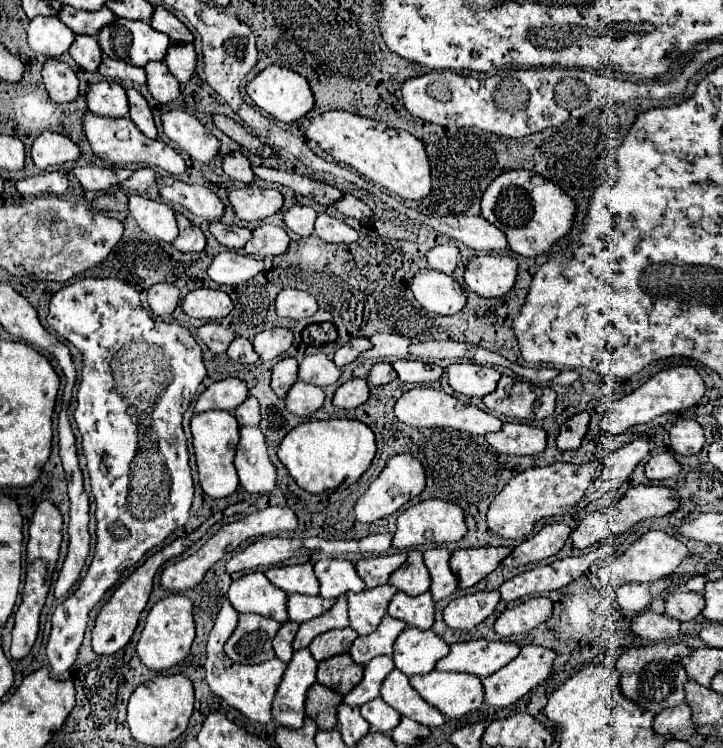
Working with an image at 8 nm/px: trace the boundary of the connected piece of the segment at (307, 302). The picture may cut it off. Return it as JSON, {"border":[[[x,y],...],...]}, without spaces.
{"border":[[[281,289],[275,299],[277,315],[287,319],[305,319],[315,315],[317,301],[313,295],[299,289]]]}

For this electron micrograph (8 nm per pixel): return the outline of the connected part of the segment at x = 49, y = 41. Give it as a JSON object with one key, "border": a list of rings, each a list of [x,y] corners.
{"border":[[[35,17],[27,27],[27,43],[35,53],[61,57],[69,51],[75,35],[59,17]]]}

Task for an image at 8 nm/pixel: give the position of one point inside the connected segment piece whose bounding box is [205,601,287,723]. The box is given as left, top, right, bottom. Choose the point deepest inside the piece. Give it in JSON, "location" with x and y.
{"location":[249,688]}

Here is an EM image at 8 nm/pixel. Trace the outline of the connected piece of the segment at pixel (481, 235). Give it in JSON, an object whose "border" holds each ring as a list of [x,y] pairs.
{"border":[[[447,217],[437,221],[437,231],[481,253],[503,253],[507,249],[505,233],[483,217]]]}

